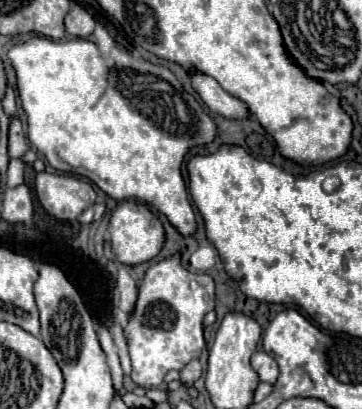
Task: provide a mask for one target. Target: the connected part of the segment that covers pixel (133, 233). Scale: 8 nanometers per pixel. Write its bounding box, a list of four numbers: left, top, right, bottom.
[110,200,164,264]

